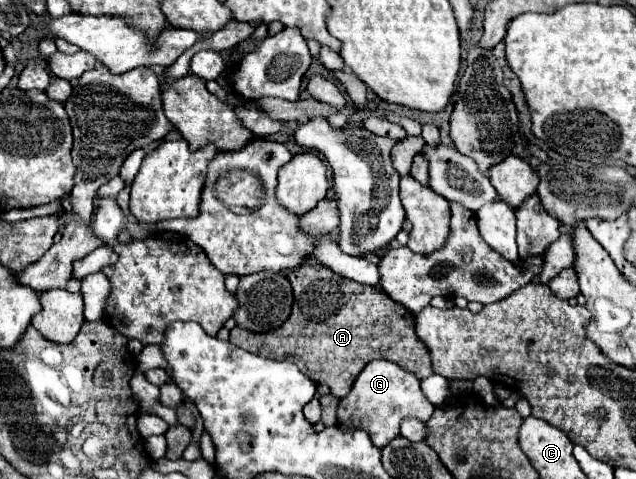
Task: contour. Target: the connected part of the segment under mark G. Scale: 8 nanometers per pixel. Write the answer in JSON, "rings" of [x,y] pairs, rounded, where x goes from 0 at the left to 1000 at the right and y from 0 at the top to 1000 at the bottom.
{"rings":[[[583,754],[558,791],[555,812],[546,829],[536,833],[530,854],[530,883],[536,891],[564,891],[583,908],[590,933],[605,933],[615,916],[627,912],[627,891],[637,871],[656,871],[662,879],[675,879],[684,858],[684,846],[665,829],[659,791],[653,779],[627,766],[615,754]]]}

